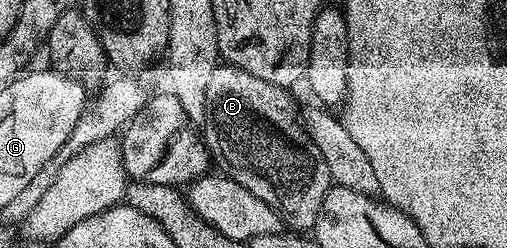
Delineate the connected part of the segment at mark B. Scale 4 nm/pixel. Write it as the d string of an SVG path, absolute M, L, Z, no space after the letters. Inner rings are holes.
M218 63L217 69L213 71L211 78L207 82L207 106L205 107L205 119L203 121L203 139L205 147L209 149L210 157L216 163L218 160L226 168L222 169L228 173L231 179L239 182L239 186L251 190L251 194L255 194L255 198L263 198L263 202L267 202L267 206L271 206L275 211L281 213L286 221L293 220L294 226L297 227L294 229L309 230L317 221L317 215L323 206L323 198L329 192L331 181L327 162L323 162L323 154L319 150L319 146L315 146L315 142L309 137L309 131L303 123L302 109L300 107L297 109L297 100L292 96L293 94L290 89L280 88L271 82L263 82L263 78L255 78L255 74L251 74L242 68L236 68L233 64Z

